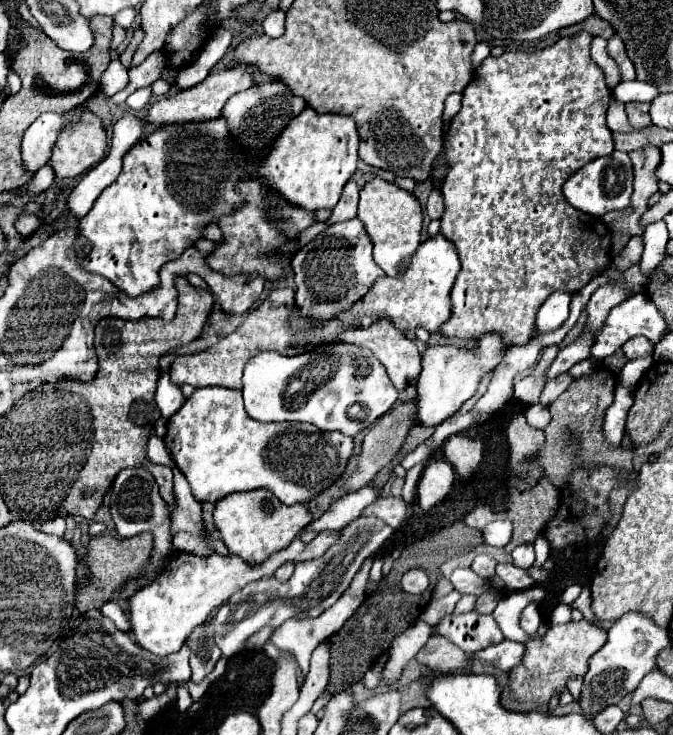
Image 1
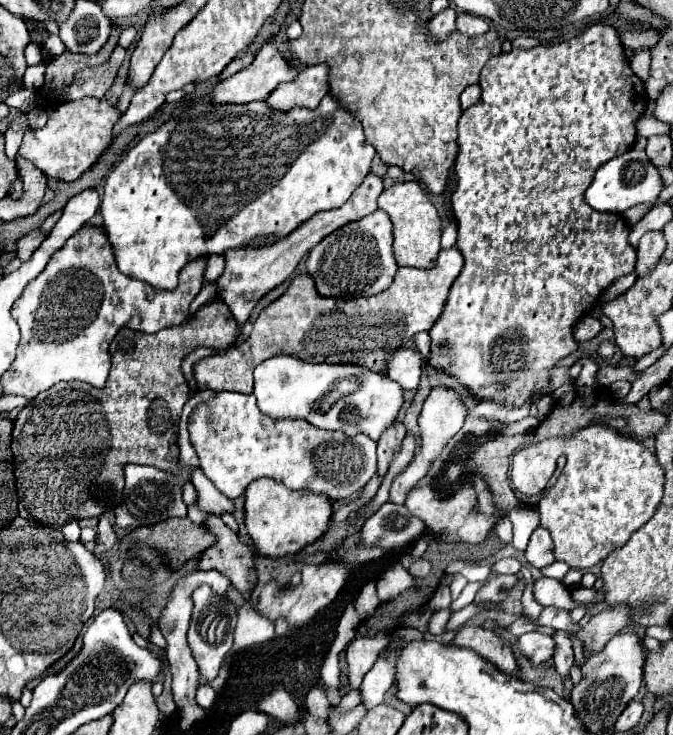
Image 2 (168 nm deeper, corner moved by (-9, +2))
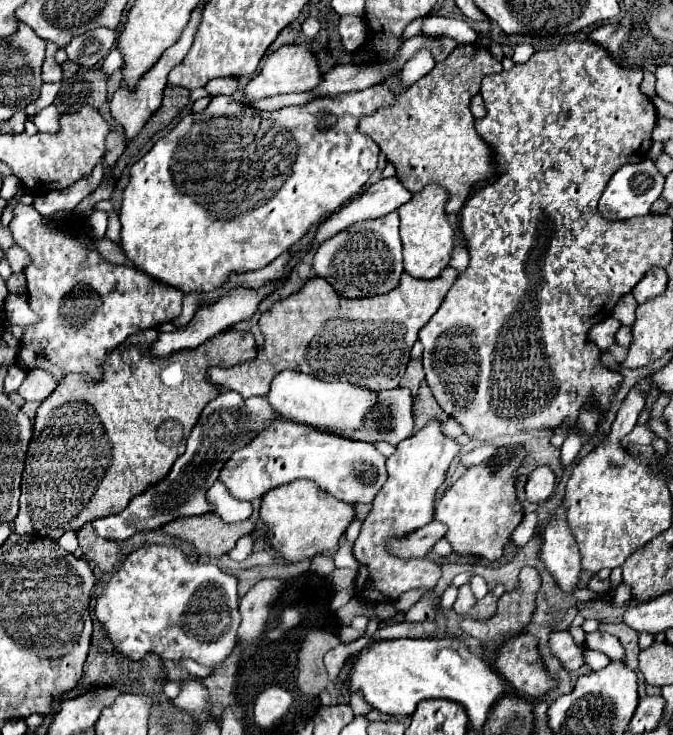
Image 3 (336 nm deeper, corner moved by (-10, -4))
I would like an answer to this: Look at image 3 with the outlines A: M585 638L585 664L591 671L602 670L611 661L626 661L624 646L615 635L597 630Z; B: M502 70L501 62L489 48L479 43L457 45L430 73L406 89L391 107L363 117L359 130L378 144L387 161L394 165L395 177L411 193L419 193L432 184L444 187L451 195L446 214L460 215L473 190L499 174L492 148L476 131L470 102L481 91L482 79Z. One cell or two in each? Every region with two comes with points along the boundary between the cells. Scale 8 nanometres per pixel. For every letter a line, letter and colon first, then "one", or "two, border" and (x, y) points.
A: two, border (586, 648), (598, 650), (611, 660)
B: one

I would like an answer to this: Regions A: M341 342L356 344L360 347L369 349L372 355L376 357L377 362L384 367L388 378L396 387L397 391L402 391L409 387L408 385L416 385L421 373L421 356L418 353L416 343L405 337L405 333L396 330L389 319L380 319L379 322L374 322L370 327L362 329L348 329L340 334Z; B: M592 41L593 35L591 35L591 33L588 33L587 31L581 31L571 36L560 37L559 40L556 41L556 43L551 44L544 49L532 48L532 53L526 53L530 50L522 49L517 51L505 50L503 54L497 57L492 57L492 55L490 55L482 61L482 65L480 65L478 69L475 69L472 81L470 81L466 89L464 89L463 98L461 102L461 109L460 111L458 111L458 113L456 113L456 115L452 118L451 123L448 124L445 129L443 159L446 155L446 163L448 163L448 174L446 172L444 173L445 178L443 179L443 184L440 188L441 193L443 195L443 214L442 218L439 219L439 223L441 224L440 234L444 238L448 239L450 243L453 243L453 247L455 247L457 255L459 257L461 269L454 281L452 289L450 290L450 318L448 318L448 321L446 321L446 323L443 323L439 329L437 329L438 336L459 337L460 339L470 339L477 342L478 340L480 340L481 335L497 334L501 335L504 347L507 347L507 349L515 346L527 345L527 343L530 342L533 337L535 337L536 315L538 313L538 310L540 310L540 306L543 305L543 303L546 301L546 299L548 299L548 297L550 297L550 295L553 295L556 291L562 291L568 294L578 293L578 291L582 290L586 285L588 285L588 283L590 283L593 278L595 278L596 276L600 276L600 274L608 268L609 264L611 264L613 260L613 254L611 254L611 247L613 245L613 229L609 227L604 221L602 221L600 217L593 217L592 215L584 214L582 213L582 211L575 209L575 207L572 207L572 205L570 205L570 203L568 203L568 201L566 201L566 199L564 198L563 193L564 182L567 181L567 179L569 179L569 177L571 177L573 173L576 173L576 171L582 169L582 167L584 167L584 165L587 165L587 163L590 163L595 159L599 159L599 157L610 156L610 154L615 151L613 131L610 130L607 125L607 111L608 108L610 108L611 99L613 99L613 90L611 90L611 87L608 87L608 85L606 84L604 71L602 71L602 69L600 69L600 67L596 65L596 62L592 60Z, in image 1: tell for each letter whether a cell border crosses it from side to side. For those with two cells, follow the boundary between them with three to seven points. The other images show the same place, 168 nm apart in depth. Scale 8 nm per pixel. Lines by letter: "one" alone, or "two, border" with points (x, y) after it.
A: one
B: one

